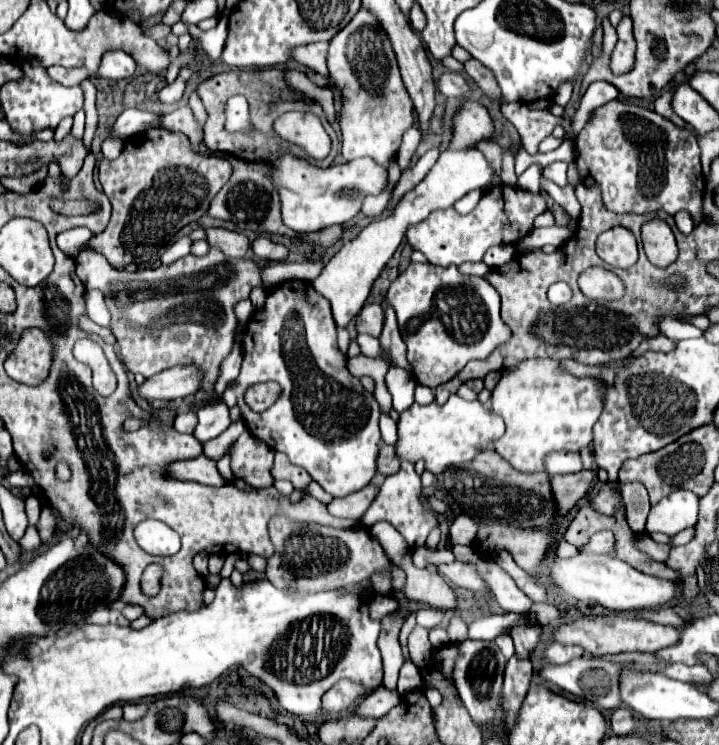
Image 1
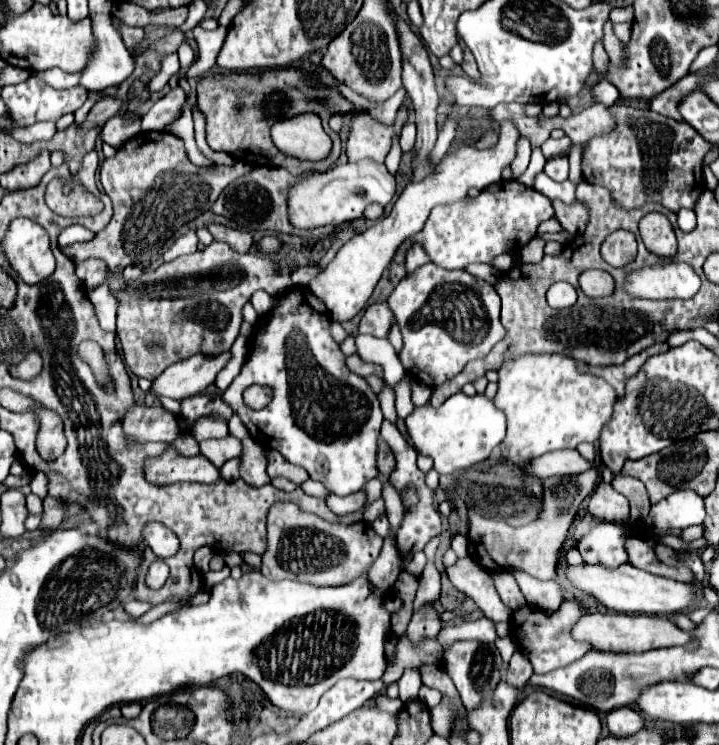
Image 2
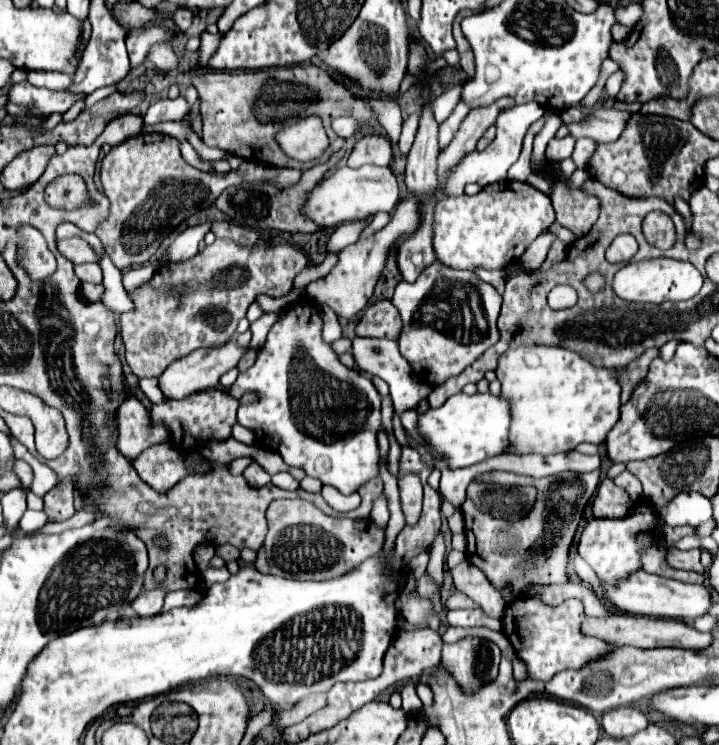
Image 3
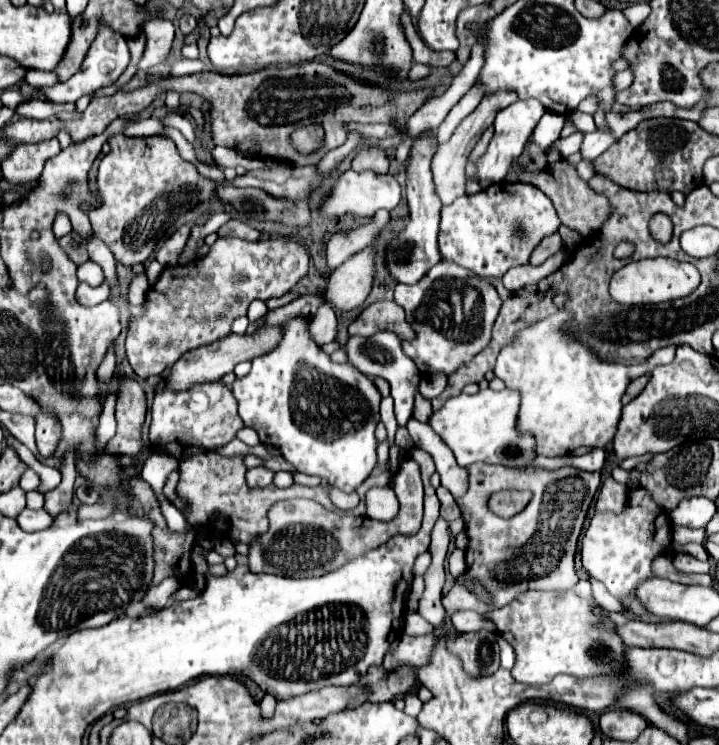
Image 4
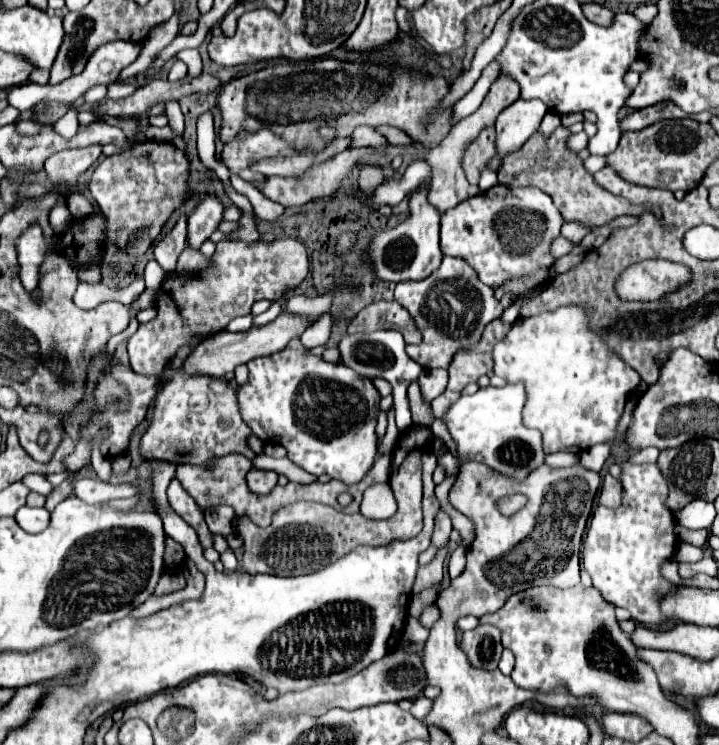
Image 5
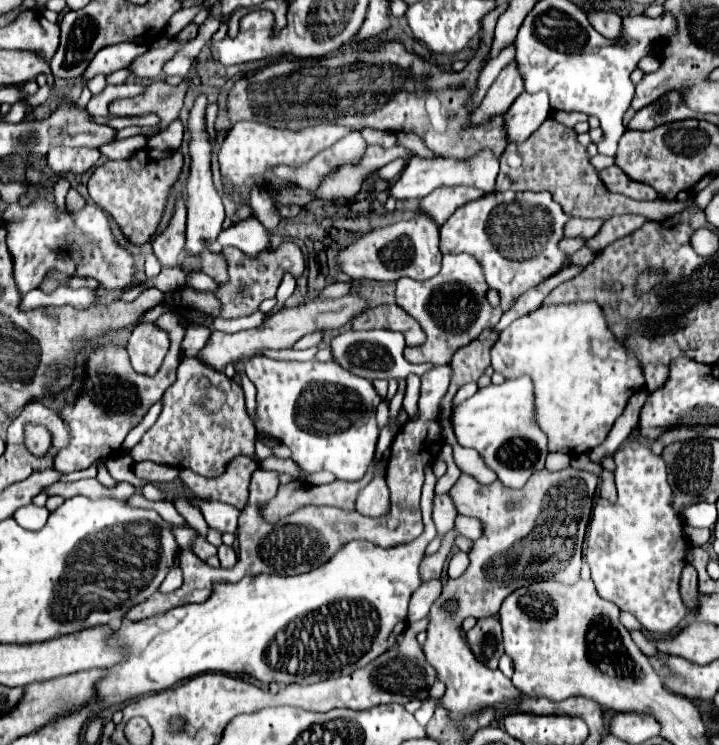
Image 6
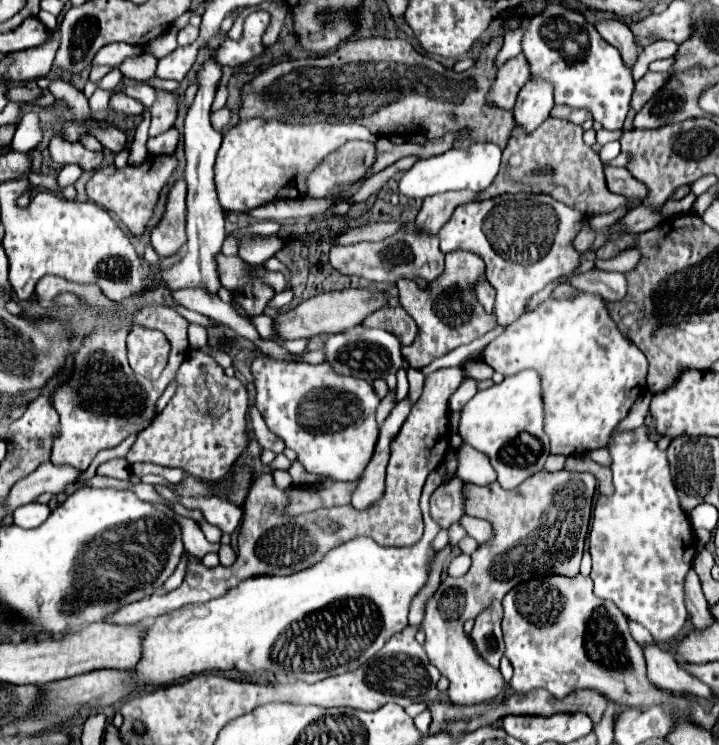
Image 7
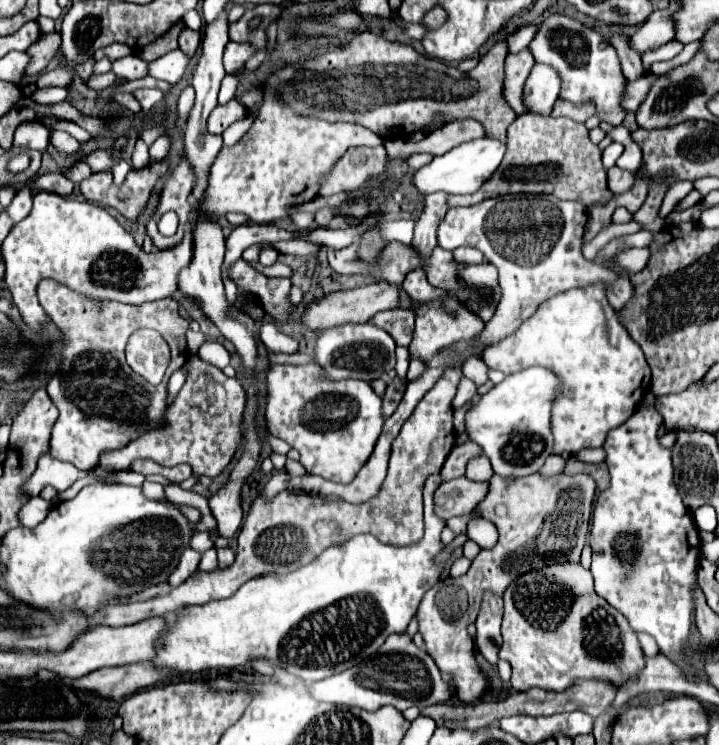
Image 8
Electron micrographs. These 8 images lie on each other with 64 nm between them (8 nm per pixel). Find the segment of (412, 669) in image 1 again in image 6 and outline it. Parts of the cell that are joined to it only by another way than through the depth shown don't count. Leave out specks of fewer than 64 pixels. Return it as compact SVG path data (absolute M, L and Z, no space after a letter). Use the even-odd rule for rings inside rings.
M430 698L430 700L424 700L422 702L422 706L420 706L420 710L416 710L414 712L414 718L418 720L418 724L420 726L426 726L428 722L430 722L430 718L432 718L432 714L434 714L434 708L436 708L436 700L434 698Z

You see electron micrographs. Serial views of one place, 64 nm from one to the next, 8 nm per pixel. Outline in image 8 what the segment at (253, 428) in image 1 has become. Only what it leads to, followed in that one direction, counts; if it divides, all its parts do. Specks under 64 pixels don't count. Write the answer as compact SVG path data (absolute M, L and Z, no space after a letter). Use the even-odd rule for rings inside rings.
M274 364L268 372L266 422L272 436L288 442L300 452L300 462L308 474L318 474L334 482L350 482L366 464L384 426L382 398L364 380L318 380L320 368L314 364Z

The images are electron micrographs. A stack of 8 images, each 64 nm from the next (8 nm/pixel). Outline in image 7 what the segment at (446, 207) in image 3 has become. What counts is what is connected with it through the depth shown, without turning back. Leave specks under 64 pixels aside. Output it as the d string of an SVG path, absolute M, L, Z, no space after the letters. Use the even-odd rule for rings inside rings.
M502 194L484 202L460 204L438 232L440 250L470 250L480 254L486 262L488 282L498 292L494 316L496 324L502 328L508 328L508 324L524 316L528 300L544 290L546 284L562 276L566 276L564 282L576 290L596 292L606 302L620 302L628 292L624 274L598 268L576 274L582 256L574 248L574 238L578 236L584 218L582 212L568 208L548 194Z

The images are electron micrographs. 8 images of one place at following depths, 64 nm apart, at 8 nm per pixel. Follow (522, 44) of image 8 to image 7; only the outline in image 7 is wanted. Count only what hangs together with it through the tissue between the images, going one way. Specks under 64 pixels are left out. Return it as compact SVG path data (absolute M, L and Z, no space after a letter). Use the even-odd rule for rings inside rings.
M516 28L516 30L508 32L508 34L504 34L504 46L502 46L500 54L496 56L498 66L500 66L500 64L504 64L508 58L514 58L516 54L520 54L520 52L522 52L522 48L520 48L522 38L524 38L524 28Z

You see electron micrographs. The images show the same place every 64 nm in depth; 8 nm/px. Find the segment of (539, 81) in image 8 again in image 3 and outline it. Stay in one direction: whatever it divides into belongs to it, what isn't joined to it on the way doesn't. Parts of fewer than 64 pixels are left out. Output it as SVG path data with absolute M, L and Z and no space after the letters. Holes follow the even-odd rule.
M536 100L528 102L528 104L516 104L504 112L500 112L498 120L496 120L496 138L490 142L490 146L484 152L472 152L468 154L448 176L448 180L444 182L444 192L448 196L460 196L464 194L464 186L470 182L480 184L482 188L500 180L506 180L506 172L508 168L518 160L520 152L522 152L522 140L528 132L528 128L540 120L544 116L544 108L540 108L540 104L536 104Z

